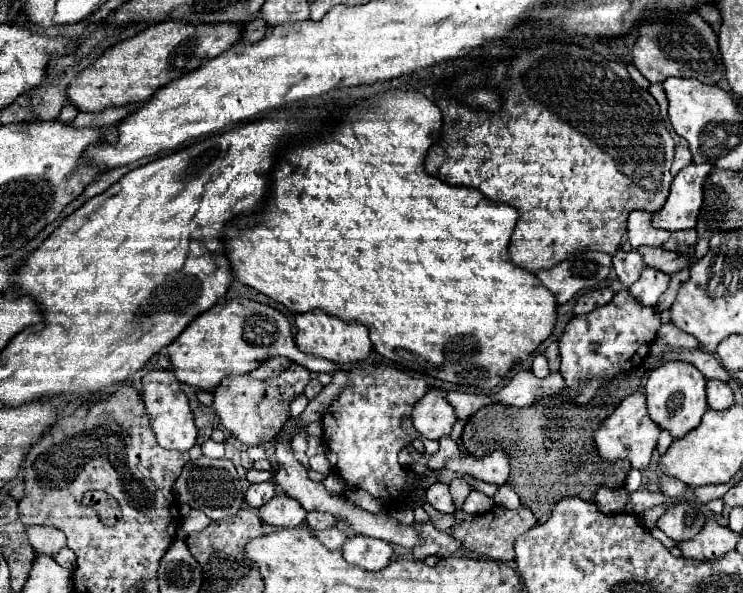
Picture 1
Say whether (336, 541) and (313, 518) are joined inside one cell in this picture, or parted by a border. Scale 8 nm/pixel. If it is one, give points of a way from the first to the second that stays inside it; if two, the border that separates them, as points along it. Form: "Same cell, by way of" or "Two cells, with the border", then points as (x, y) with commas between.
Two cells, with the border (310, 530), (314, 529), (317, 531), (323, 531), (323, 529), (332, 529), (338, 527)

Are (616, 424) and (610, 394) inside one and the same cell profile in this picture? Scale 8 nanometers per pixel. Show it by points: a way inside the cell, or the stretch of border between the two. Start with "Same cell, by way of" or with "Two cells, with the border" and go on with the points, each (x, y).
Two cells, with the border (600, 456), (596, 450), (594, 440), (596, 432), (600, 429), (602, 422), (614, 413), (614, 410), (622, 403), (626, 396), (639, 391)

